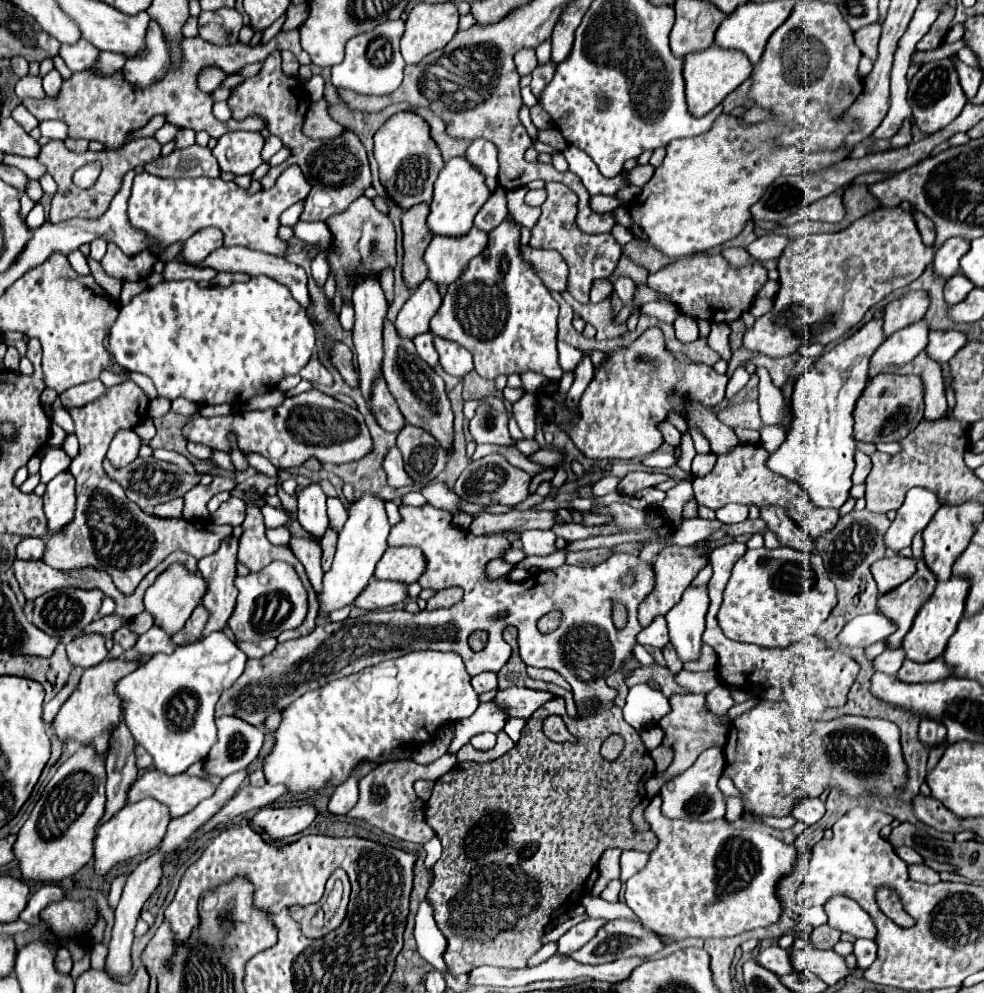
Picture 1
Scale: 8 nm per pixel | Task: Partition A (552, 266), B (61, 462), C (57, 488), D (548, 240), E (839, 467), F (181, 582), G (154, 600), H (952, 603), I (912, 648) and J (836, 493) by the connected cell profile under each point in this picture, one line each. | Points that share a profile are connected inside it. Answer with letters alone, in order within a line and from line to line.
A
B
C
D
E J
F G
H I

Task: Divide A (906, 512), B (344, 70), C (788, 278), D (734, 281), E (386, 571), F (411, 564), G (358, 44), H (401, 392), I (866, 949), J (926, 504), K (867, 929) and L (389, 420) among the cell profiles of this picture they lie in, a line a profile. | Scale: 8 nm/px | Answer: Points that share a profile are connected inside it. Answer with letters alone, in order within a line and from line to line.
A J
B G
C
D
E F
H
I
K
L

